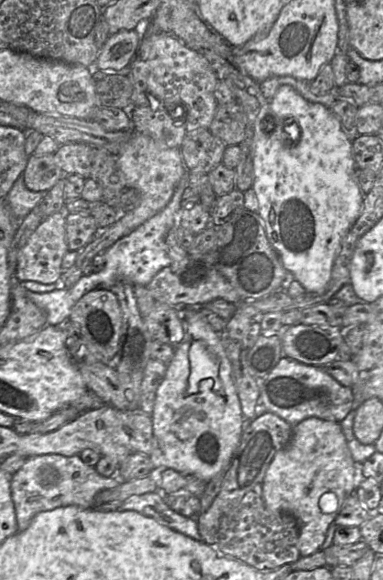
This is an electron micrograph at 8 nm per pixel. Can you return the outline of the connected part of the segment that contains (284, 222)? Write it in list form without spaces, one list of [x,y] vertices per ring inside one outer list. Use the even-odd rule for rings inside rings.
[[[282,85],[278,88],[273,98],[270,100],[270,119],[274,121],[275,127],[272,131],[266,132],[263,129],[263,123],[266,118],[266,110],[262,110],[256,118],[253,136],[253,183],[251,189],[256,194],[258,200],[257,213],[260,215],[268,240],[278,253],[283,267],[297,280],[306,290],[307,293],[316,292],[323,288],[329,281],[331,270],[336,255],[339,252],[341,241],[357,220],[363,208],[363,199],[359,187],[355,181],[355,162],[352,155],[352,138],[357,134],[349,134],[342,127],[339,118],[327,106],[310,102],[303,98],[291,85]],[[289,122],[295,122],[300,128],[300,139],[292,146],[284,142],[284,127]]]

